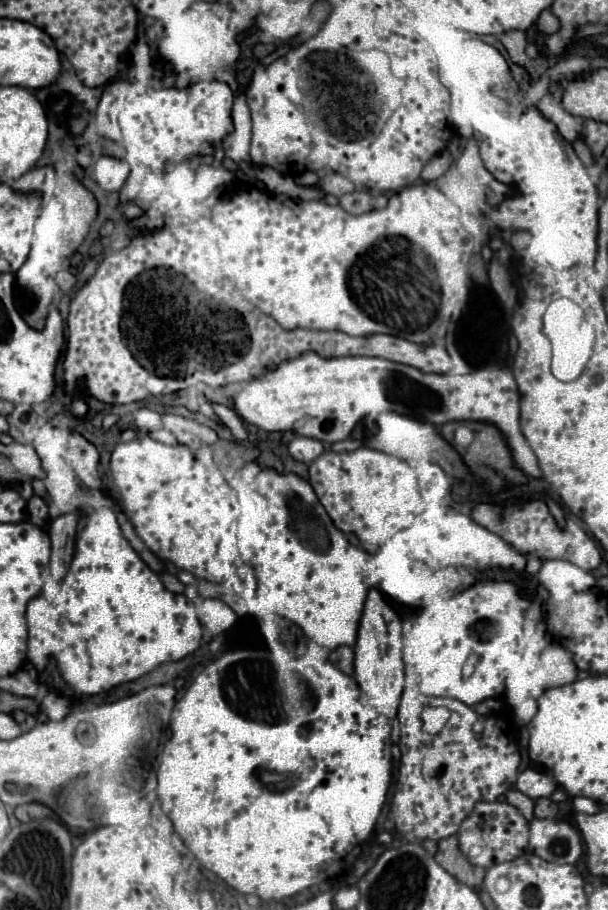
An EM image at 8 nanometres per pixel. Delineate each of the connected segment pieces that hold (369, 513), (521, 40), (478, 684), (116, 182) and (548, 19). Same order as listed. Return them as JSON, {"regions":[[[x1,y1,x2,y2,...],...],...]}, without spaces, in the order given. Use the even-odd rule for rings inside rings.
{"regions":[[[372,448,344,454,328,450,310,464,308,480,336,528,354,532,368,552,376,552,380,544,424,510,414,470,402,460]],[[508,30,508,32,504,32,504,34,500,36,500,40,502,40,502,44,508,48,510,58,512,58,516,64,526,66,528,58,526,58,526,54,524,54,524,48,526,48,526,36,524,36,524,32,522,32,522,30]],[[478,582,472,588,420,610,404,632,404,674,406,686,418,688,430,698,456,698,476,706,486,698,504,692,508,666,524,652,522,624,528,600,510,582],[470,654,480,656,470,678,462,678,462,666]],[[102,156,96,162,96,182,100,184,100,188,108,192,120,190,128,178,128,172,130,172,128,164,112,156]],[[542,10,542,14,540,14,538,20,536,20,536,26,538,26,538,30,542,30,544,34,554,34,554,32,560,28,560,22,558,22,558,18,556,18,550,10]]]}

